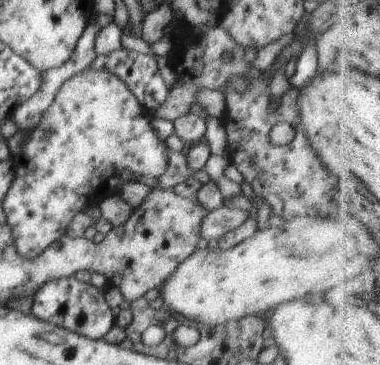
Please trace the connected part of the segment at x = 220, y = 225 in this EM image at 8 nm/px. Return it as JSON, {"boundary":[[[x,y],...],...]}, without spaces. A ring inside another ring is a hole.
{"boundary":[[[223,205],[220,209],[208,212],[202,221],[201,237],[208,241],[218,240],[226,233],[240,227],[248,218],[250,218],[248,211],[240,211],[240,209]]]}

